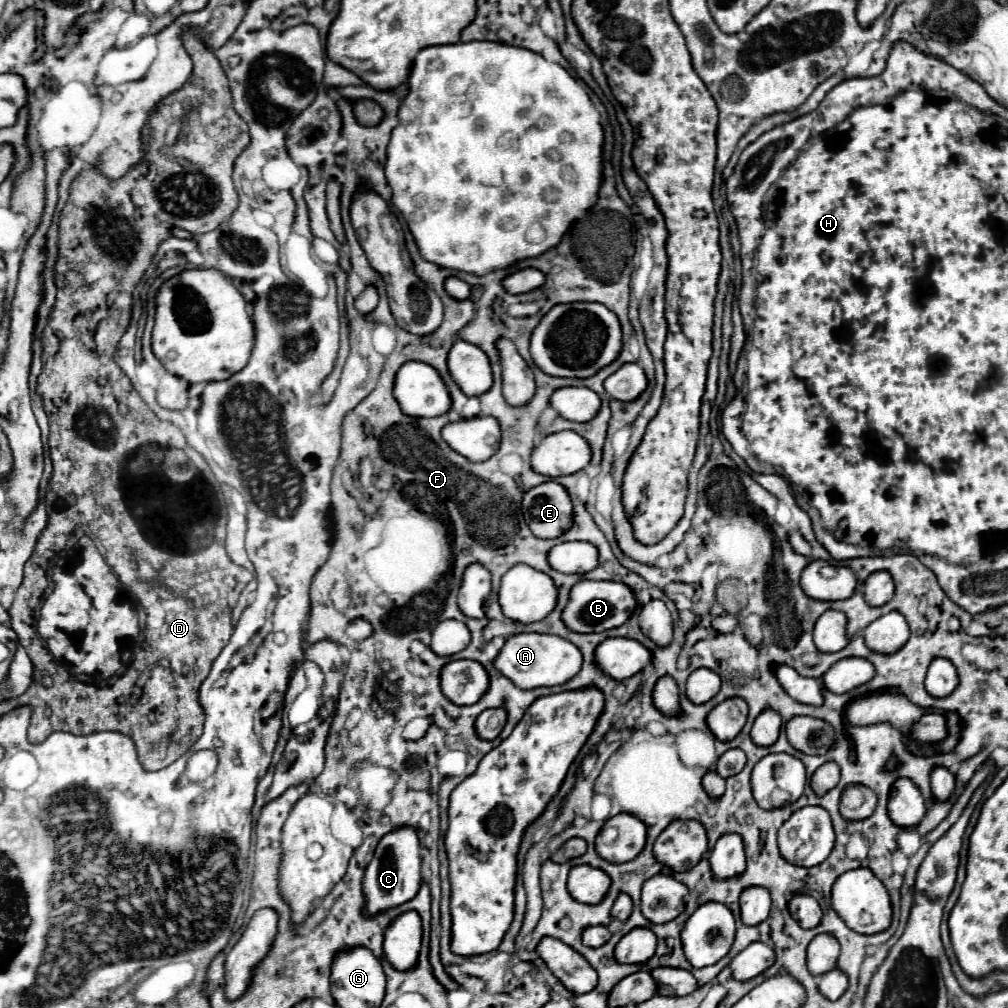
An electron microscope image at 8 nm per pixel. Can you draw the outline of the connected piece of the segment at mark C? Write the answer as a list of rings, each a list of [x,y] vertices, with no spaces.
[[[398,827],[390,833],[386,833],[376,851],[372,861],[366,867],[364,873],[364,881],[362,881],[362,889],[366,895],[366,911],[370,911],[370,915],[402,905],[406,901],[410,901],[422,883],[422,875],[420,875],[420,867],[422,867],[422,855],[420,855],[420,839],[414,827]]]

